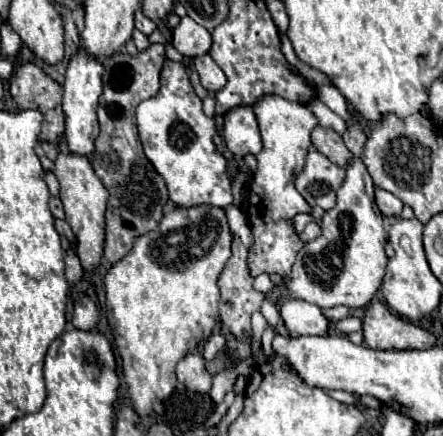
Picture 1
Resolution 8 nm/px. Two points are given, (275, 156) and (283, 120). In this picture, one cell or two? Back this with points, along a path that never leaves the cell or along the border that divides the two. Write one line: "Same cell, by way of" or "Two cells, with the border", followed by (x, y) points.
Same cell, by way of (280, 138)

